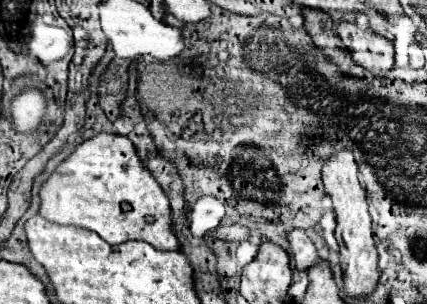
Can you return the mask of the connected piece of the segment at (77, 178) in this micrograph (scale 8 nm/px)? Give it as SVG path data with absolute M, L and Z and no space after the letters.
M98 133L80 145L54 169L40 187L40 215L52 223L96 231L110 245L142 239L156 249L178 249L172 233L170 203L158 181L144 171L132 141L124 135Z

